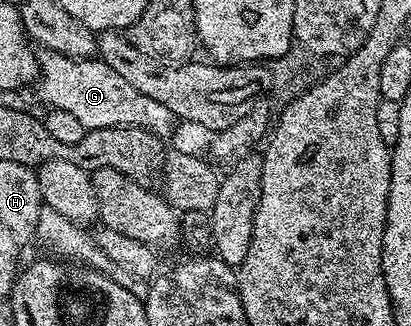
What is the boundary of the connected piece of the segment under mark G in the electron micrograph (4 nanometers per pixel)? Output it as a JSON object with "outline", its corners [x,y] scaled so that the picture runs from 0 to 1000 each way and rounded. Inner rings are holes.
{"outline":[[[117,156],[95,184],[90,304],[117,331],[153,334],[197,371],[209,399],[258,390],[341,390],[389,420],[426,402],[426,350],[358,288],[324,273],[277,212],[238,175],[170,181],[136,156]]]}

